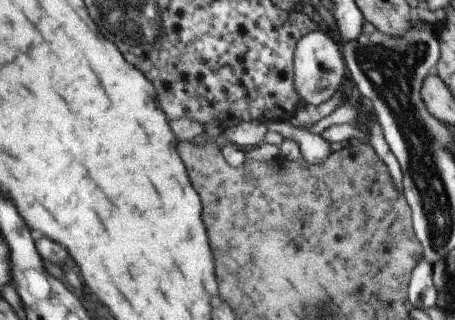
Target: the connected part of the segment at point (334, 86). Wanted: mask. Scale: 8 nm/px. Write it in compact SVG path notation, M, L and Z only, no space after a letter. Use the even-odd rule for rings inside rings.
M310 31L296 42L293 52L293 85L303 104L326 102L344 83L344 61L338 47L325 31Z

